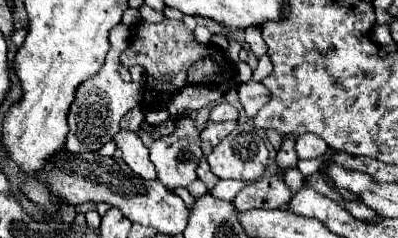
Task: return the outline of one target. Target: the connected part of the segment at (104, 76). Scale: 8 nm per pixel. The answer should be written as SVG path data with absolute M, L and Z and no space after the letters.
M118 24L110 32L110 50L106 54L106 62L102 64L96 76L86 80L86 84L80 84L78 94L74 96L74 104L68 112L70 130L66 136L66 148L74 154L98 152L106 142L114 140L114 136L120 132L120 120L124 118L124 114L142 102L142 86L134 82L124 82L118 72L120 54L126 50L126 44L130 44L130 28Z

